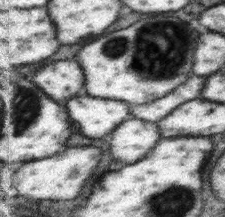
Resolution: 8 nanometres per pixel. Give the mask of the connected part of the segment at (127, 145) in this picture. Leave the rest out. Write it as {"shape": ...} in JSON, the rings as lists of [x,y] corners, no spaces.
{"shape":[[[134,118],[124,122],[124,126],[120,126],[120,130],[112,134],[110,150],[114,158],[128,164],[136,164],[136,160],[146,158],[148,152],[158,146],[160,138],[162,138],[162,132],[158,124]]]}

